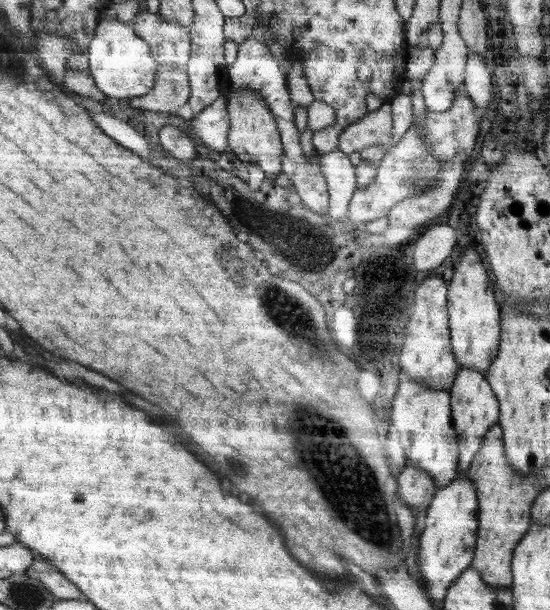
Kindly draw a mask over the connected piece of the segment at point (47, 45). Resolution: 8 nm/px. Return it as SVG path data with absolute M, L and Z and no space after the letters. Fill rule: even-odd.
M32 28L34 36L36 36L36 47L38 56L43 62L43 68L49 70L49 78L56 85L63 84L64 75L66 74L66 60L71 54L77 53L77 50L72 49L72 40L70 36L59 36L50 32L37 30Z

